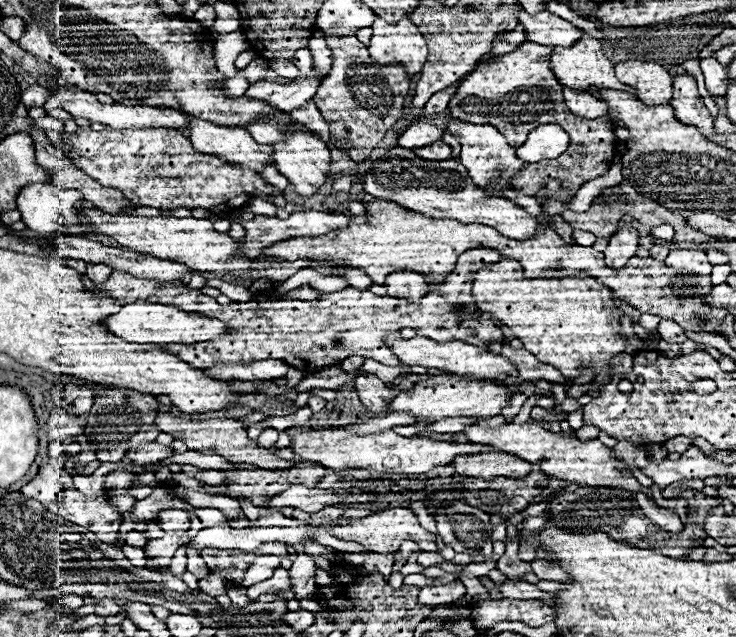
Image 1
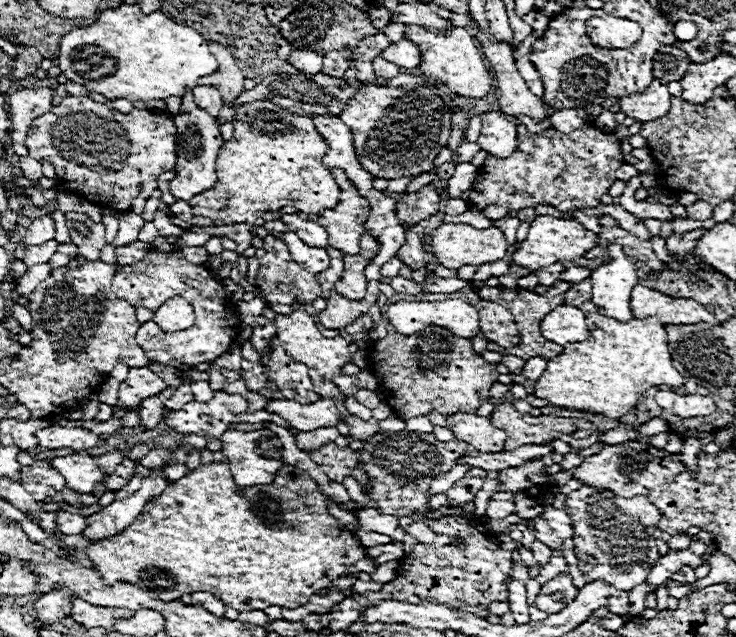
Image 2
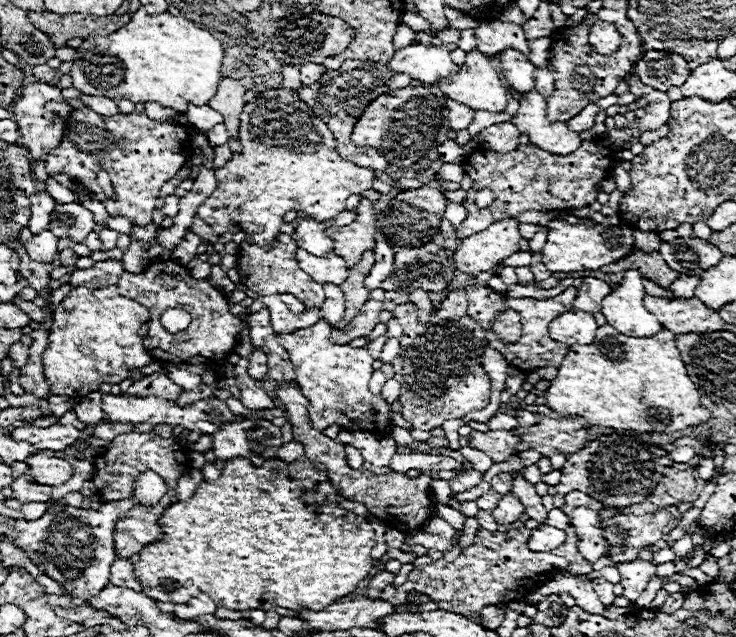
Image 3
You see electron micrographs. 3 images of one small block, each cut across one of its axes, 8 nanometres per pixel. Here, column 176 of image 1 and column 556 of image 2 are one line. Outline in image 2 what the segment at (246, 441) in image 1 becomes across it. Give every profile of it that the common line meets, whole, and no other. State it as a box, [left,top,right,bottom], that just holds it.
[490,404,576,450]

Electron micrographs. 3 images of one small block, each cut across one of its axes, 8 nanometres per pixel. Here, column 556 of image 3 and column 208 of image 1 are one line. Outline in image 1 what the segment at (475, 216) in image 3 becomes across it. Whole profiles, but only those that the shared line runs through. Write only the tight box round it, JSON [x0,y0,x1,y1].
[60,128,282,212]

